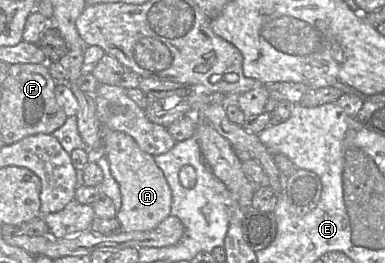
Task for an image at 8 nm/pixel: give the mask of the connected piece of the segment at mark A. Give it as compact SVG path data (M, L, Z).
M102 128L102 153L107 157L111 175L120 188L122 202L116 219L122 231L149 231L171 216L171 189L154 156L141 150L130 135L107 128Z

